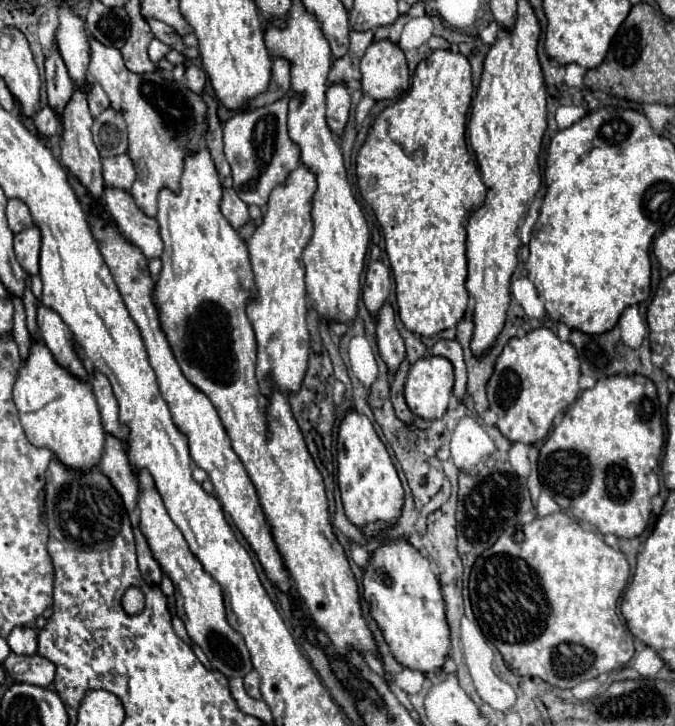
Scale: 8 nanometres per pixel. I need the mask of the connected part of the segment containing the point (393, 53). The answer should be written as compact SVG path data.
M375 41L361 59L361 91L373 101L399 99L409 89L403 51L389 41Z

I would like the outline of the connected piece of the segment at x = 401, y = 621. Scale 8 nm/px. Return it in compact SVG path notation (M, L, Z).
M387 541L371 553L369 565L363 567L363 597L369 601L369 613L401 665L421 673L435 673L443 667L451 645L443 593L429 559L409 541Z

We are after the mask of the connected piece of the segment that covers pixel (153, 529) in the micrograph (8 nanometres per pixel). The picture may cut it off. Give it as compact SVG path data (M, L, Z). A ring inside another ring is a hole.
M147 469L137 471L137 483L139 483L139 511L141 511L139 527L149 543L153 557L161 565L163 575L167 575L173 581L177 617L185 623L189 637L193 639L193 643L197 643L201 647L201 651L211 661L213 669L221 671L225 677L245 677L253 669L251 657L245 647L243 635L237 633L227 623L221 587L217 587L217 581L203 571L197 557L189 551L181 531L171 521L171 517L161 501L161 495L155 489L155 481Z

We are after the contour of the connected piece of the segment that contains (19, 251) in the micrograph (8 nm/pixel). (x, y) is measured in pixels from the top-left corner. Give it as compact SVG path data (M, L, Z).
M35 225L29 231L21 231L15 235L17 261L29 275L39 275L39 245L41 235Z

